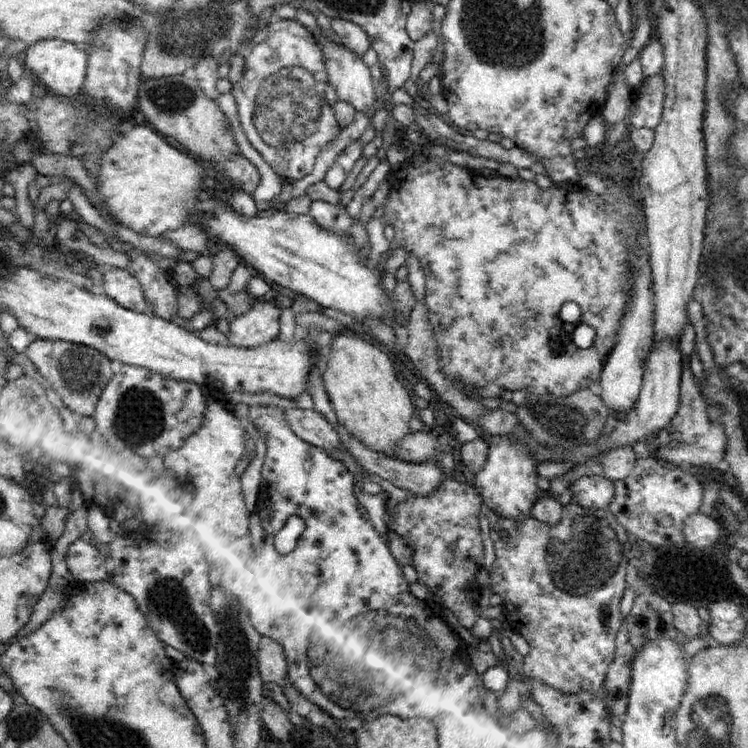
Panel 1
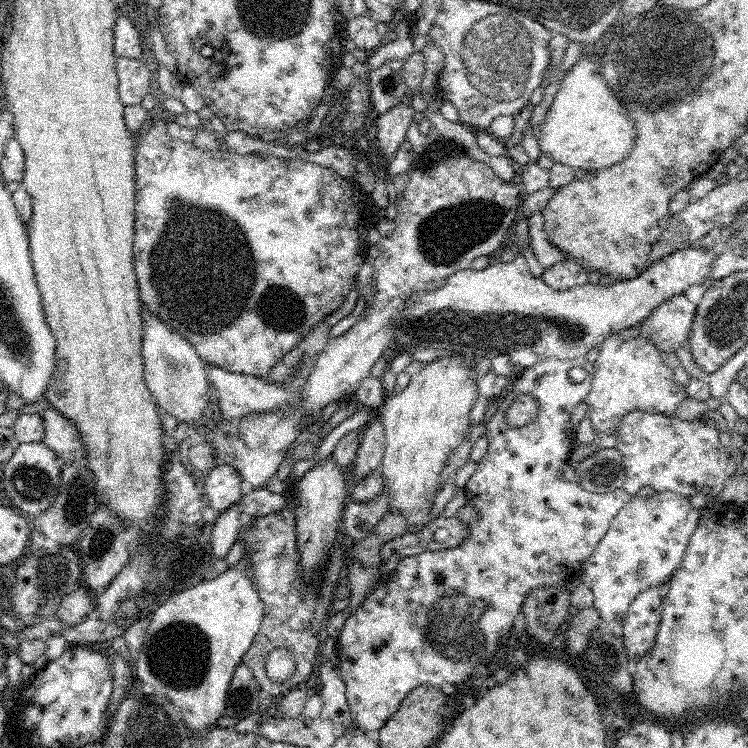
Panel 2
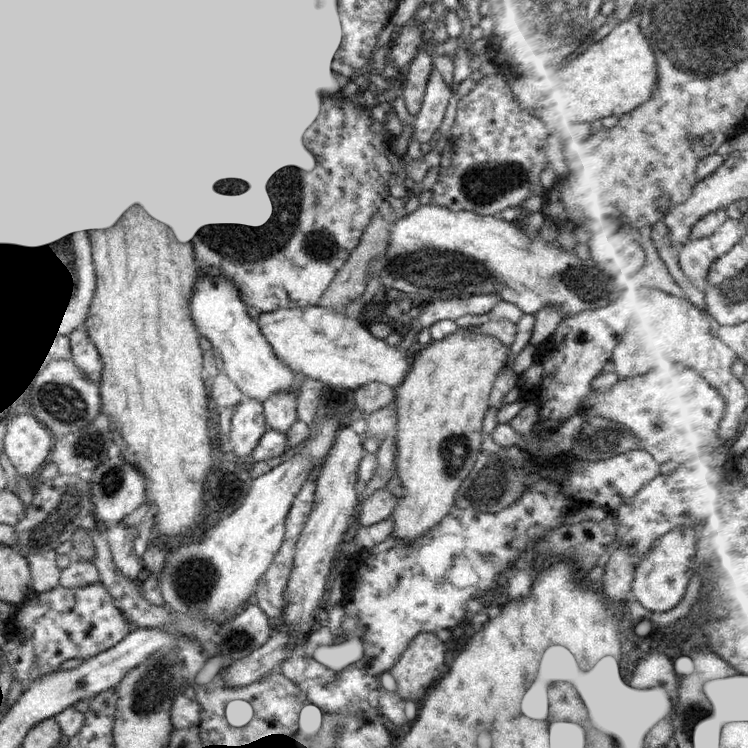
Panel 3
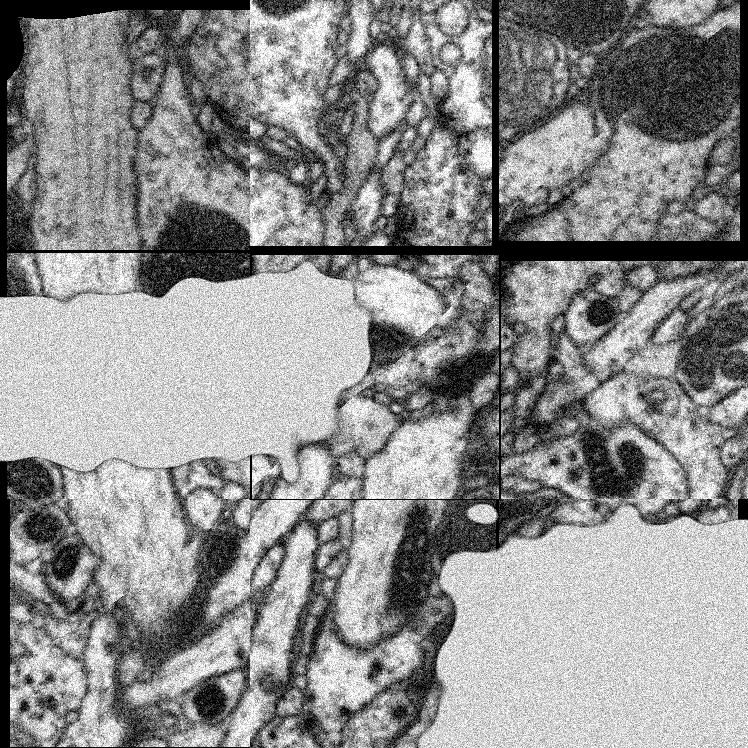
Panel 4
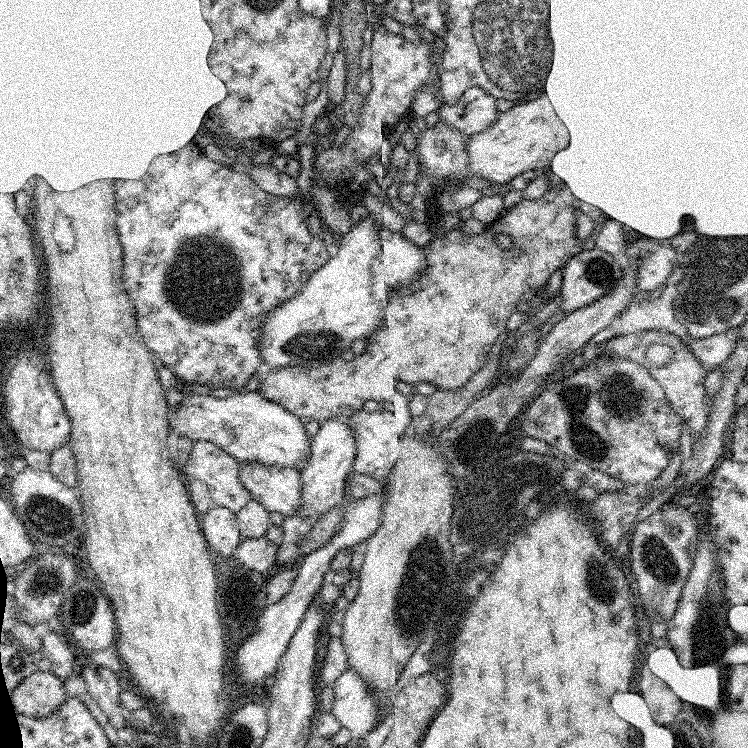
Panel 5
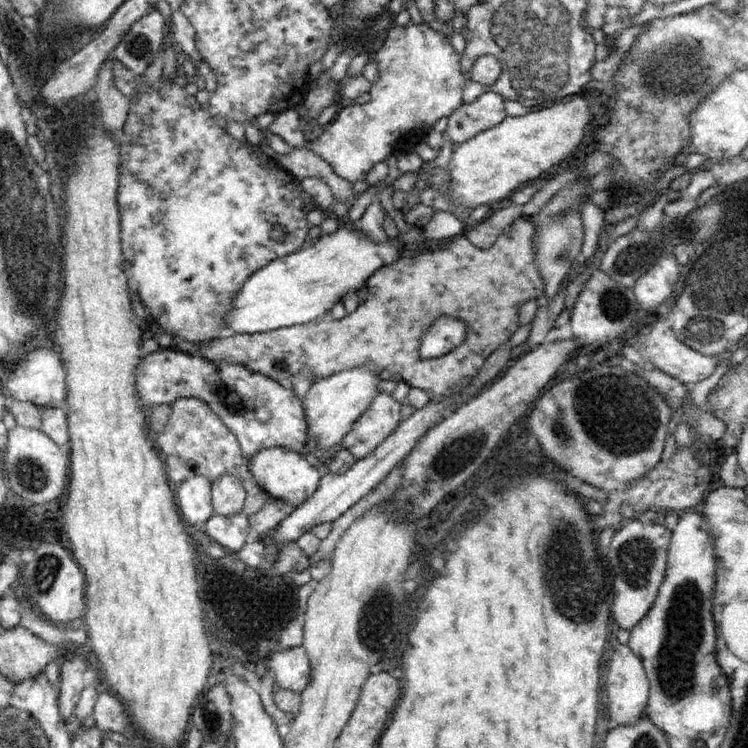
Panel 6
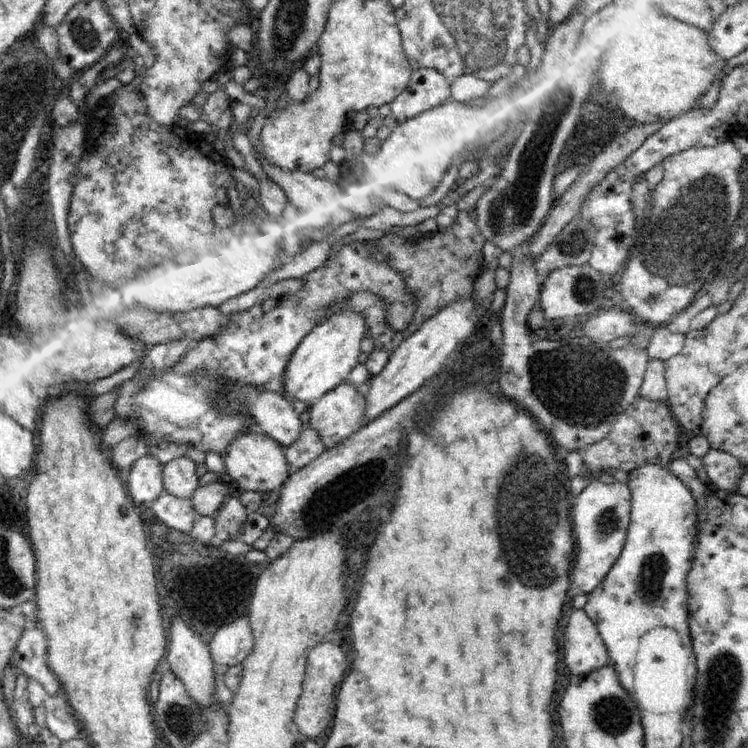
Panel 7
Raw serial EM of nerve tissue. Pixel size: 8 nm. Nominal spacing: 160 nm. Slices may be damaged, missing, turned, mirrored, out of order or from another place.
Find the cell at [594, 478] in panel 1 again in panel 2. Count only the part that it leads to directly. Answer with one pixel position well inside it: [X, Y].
[224, 484]

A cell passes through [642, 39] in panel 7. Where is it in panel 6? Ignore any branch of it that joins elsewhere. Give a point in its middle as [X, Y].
[747, 108]

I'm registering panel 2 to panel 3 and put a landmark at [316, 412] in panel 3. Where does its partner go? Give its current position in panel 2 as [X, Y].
[286, 476]

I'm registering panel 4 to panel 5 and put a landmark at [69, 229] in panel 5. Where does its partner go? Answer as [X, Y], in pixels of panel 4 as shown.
[72, 209]

